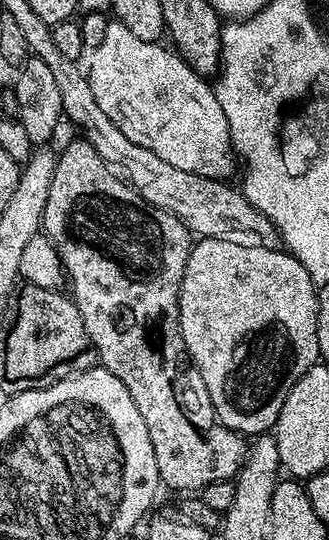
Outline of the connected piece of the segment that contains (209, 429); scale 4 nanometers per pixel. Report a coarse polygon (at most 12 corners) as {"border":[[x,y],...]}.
{"border":[[92,144],[41,229],[163,487],[231,481],[247,439],[170,363],[190,229]]}

